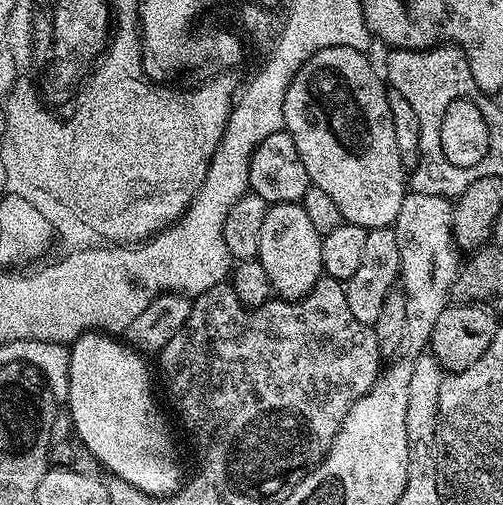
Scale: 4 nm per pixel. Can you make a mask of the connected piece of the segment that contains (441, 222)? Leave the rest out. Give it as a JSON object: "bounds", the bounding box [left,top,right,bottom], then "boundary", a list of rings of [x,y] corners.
{"bounds":[392,191,460,353],"boundary":[[[410,191],[392,226],[402,262],[400,286],[408,305],[405,346],[418,353],[429,344],[436,320],[451,302],[450,290],[460,270],[460,248],[454,242],[454,203],[444,195]]]}

